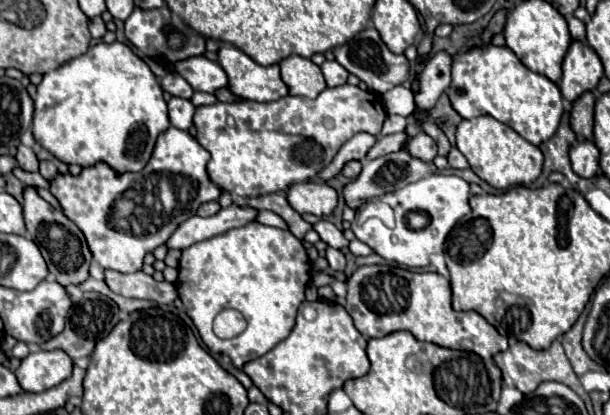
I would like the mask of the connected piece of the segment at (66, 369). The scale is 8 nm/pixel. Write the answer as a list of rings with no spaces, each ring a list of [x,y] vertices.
[[[36,351],[16,369],[18,383],[28,393],[42,393],[72,375],[72,359],[64,351]]]

